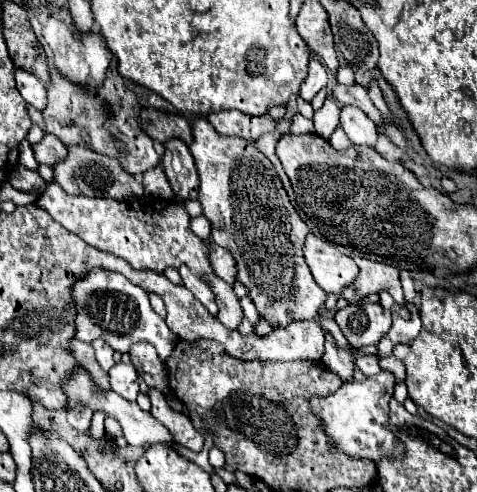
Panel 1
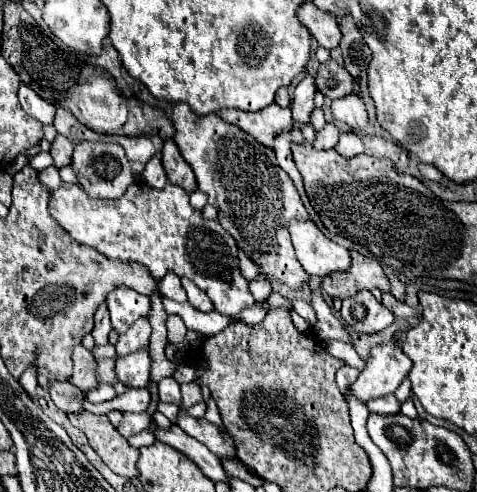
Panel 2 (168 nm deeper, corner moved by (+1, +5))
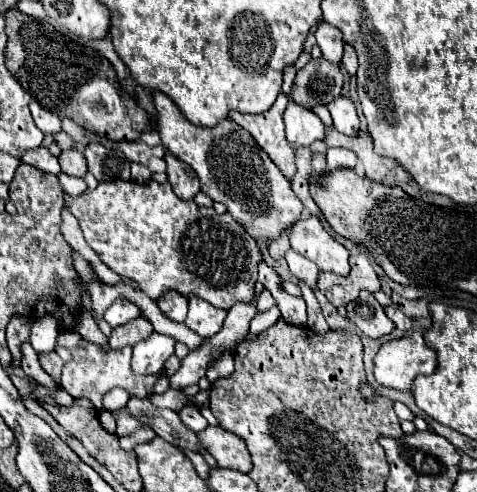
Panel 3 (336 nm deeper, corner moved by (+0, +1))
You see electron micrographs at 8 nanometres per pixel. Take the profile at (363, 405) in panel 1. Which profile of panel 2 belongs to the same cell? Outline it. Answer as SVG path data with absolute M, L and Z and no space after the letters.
M391 342L379 344L369 352L359 378L347 388L347 398L353 396L361 402L369 402L393 394L409 374L411 366L411 360L401 352L401 348L395 348Z

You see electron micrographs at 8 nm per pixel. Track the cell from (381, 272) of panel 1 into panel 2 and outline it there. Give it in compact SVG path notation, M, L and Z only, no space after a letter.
M353 252L353 264L345 272L333 272L325 276L321 288L333 298L349 298L355 296L359 290L373 290L379 288L381 292L389 292L389 278L383 266L377 260L365 258L359 252Z

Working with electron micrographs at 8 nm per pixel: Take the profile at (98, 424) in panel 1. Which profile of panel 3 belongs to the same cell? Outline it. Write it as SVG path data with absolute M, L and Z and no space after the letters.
M112 388L106 396L104 396L104 408L110 412L118 412L126 406L126 402L130 400L130 392L126 392L124 388Z

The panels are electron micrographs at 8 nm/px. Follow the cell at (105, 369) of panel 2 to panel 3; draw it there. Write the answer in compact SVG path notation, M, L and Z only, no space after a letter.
M82 340L70 352L72 352L72 360L68 364L64 364L64 368L62 368L62 388L74 398L90 398L98 412L104 410L102 398L104 398L104 394L110 388L120 386L120 388L130 390L132 396L150 396L154 384L158 382L158 378L164 376L164 372L158 372L158 374L152 374L152 376L134 374L132 368L130 368L132 346L120 348L120 350L112 350L112 348L108 348L108 344L106 346L98 346L98 344L92 344L88 340Z

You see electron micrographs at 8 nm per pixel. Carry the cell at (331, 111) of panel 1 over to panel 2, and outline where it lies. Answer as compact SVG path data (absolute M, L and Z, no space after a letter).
M327 122L327 124L325 124L325 128L323 128L323 130L319 130L319 134L315 136L313 146L315 146L317 150L333 148L333 146L337 144L337 140L339 140L339 134L341 134L341 130L335 126L335 122Z

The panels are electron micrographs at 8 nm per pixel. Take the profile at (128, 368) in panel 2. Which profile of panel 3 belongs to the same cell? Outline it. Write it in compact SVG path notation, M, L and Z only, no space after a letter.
M152 332L150 338L134 346L134 356L132 356L134 372L140 376L160 372L164 368L164 362L174 354L174 344L176 340L172 336Z

